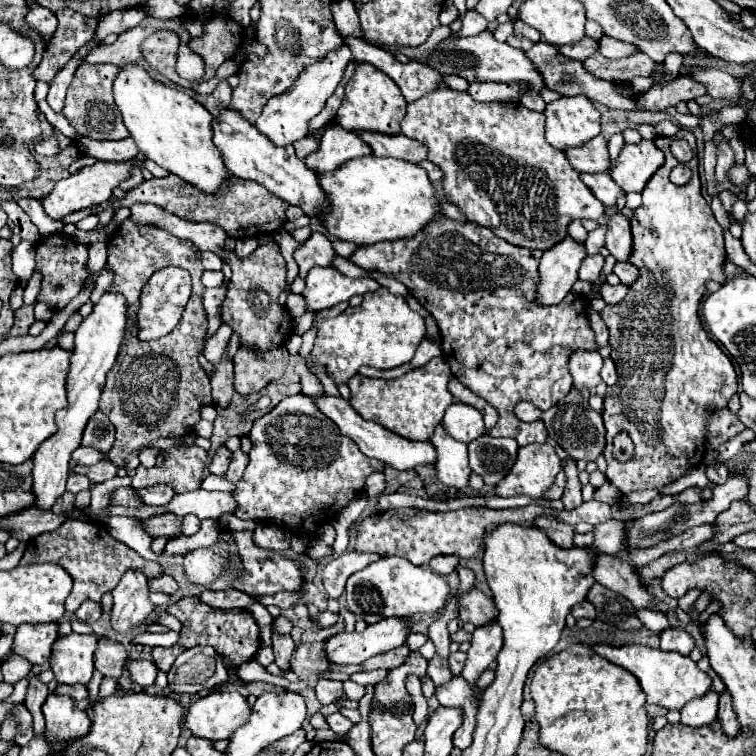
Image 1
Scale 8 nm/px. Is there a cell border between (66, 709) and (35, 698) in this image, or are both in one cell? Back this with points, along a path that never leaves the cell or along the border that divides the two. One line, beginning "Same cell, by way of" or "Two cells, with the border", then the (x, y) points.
Two cells, with the border (43, 735), (43, 733), (45, 732), (45, 718), (42, 712), (42, 706), (44, 705), (46, 698), (51, 694)

